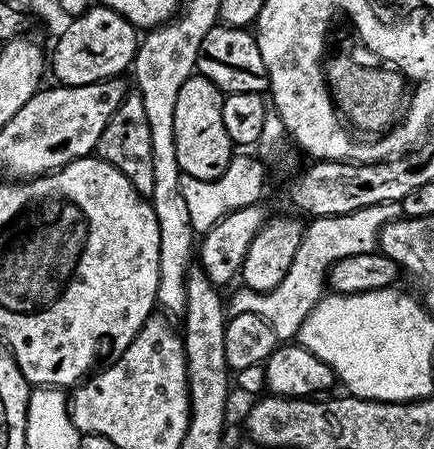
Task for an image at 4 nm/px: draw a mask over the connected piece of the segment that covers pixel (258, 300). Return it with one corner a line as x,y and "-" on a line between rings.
392,201
379,203
375,207
363,207
347,215
312,218
308,222
309,225
304,226
299,251
295,251
295,259
291,259
291,267
287,267
287,275
283,275
279,287
266,293
237,287
237,290
227,297
228,316
244,313
259,315
269,324
271,331
275,331
278,342
292,342
301,329
303,319
307,319
309,312
320,303
326,292
329,268
339,259
347,259
347,255
374,252
378,248
383,226
396,221
400,216
401,202

